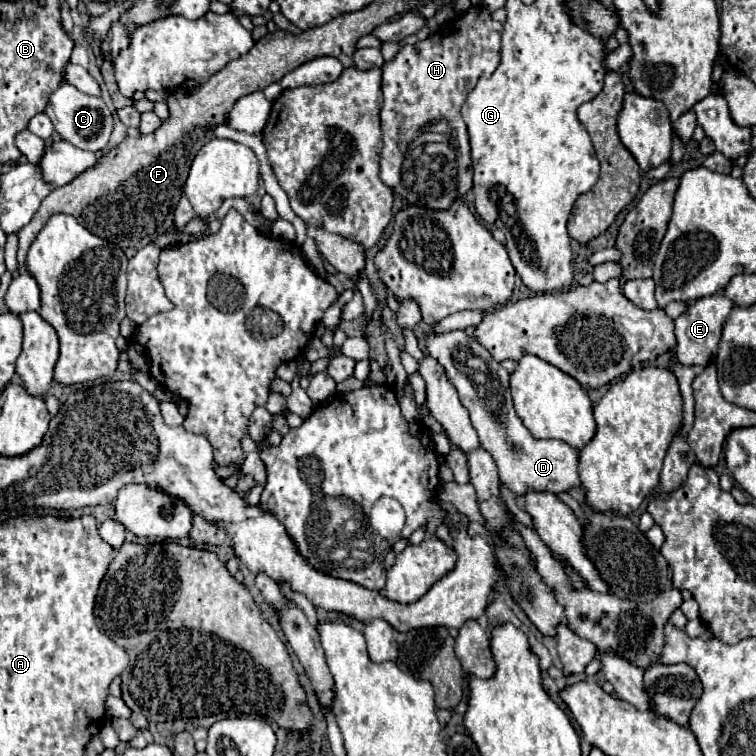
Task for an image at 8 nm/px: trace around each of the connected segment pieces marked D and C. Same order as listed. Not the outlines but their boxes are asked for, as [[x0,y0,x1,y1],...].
[[426,330,580,496],[44,82,114,152]]

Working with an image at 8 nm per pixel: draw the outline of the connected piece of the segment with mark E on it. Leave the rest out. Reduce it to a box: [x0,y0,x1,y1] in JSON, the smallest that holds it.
[676,294,734,366]

